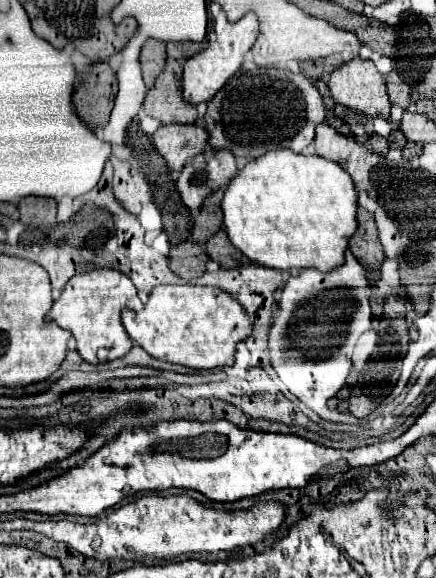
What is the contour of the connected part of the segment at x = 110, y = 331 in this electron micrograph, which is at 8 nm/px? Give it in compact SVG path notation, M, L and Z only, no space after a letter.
M107 267L91 269L77 273L69 279L69 283L61 291L61 297L53 303L49 319L73 333L77 341L77 351L85 361L97 363L99 347L107 347L109 361L113 361L117 357L131 353L131 347L137 345L127 335L127 329L135 327L137 313L149 301L149 295L151 292L149 294L139 292L129 281L129 277L123 277L123 273L119 273L117 269L107 269Z

